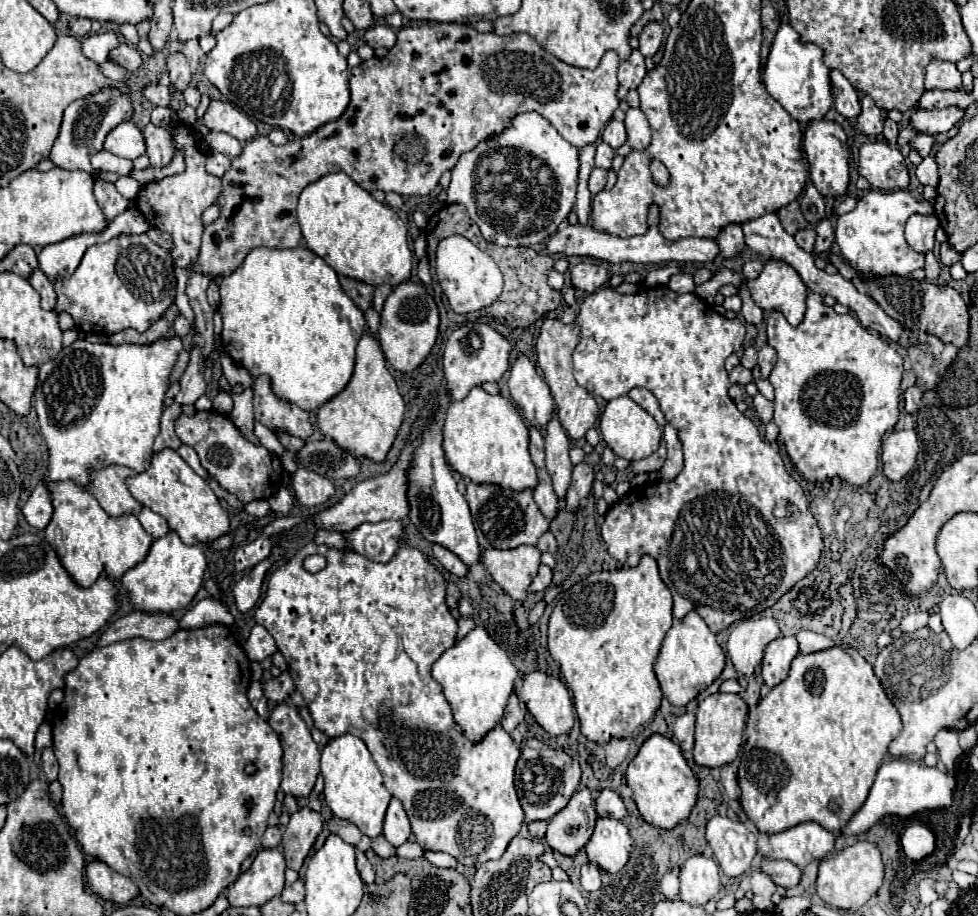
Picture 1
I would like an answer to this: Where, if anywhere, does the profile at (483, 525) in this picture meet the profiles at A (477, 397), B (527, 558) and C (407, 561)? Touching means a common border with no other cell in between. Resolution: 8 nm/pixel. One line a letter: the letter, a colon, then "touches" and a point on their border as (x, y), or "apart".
A: touches (500, 486)
B: touches (509, 549)
C: apart

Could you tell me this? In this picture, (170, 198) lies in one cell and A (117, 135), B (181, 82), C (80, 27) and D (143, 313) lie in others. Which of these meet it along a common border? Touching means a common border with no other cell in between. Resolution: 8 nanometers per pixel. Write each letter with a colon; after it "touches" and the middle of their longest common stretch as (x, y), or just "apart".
A: apart
B: apart
C: apart
D: touches (172, 259)

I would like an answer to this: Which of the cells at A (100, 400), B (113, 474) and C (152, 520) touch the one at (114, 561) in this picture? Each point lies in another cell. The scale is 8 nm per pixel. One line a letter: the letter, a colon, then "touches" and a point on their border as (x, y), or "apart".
A: touches (50, 495)
B: touches (105, 510)
C: touches (143, 528)

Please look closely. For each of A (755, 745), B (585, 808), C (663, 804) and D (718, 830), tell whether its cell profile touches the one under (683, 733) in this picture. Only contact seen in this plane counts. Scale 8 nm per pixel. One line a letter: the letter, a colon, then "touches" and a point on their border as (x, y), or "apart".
A: apart
B: apart
C: touches (680, 748)
D: apart

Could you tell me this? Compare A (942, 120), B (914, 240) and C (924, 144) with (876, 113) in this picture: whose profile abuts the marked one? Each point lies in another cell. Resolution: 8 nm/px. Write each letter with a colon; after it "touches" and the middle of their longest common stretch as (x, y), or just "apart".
A: apart
B: apart
C: apart

